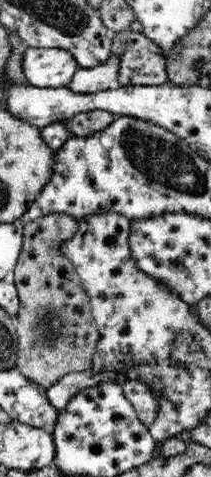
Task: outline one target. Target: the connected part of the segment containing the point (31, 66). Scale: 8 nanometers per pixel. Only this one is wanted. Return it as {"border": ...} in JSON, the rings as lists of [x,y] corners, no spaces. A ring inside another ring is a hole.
{"border":[[[31,46],[24,51],[22,66],[27,82],[37,88],[66,87],[79,68],[74,52],[66,48]]]}

